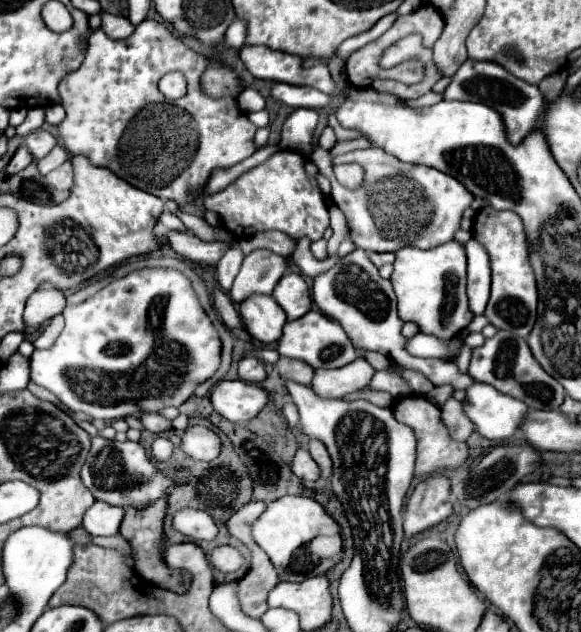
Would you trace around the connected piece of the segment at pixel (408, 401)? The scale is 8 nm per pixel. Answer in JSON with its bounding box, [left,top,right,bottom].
[392,395,468,475]

